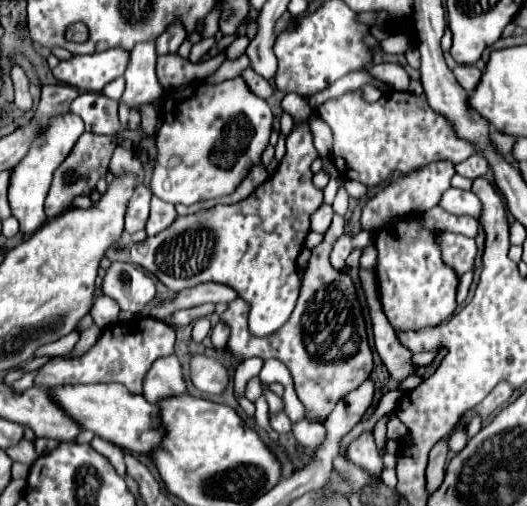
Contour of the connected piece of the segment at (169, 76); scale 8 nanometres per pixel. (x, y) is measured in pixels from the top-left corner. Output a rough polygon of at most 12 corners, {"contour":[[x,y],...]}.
{"contour":[[225,52],[193,64],[179,54],[159,56],[157,78],[165,90],[205,80]]}

